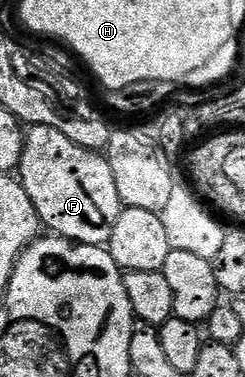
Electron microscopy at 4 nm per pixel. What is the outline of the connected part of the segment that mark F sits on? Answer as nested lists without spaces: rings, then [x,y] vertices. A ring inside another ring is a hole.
[[[29,127],[25,131],[19,182],[27,197],[31,197],[31,205],[35,205],[42,224],[52,234],[92,247],[108,244],[123,204],[104,154],[75,145],[75,141],[63,137],[59,129]]]

